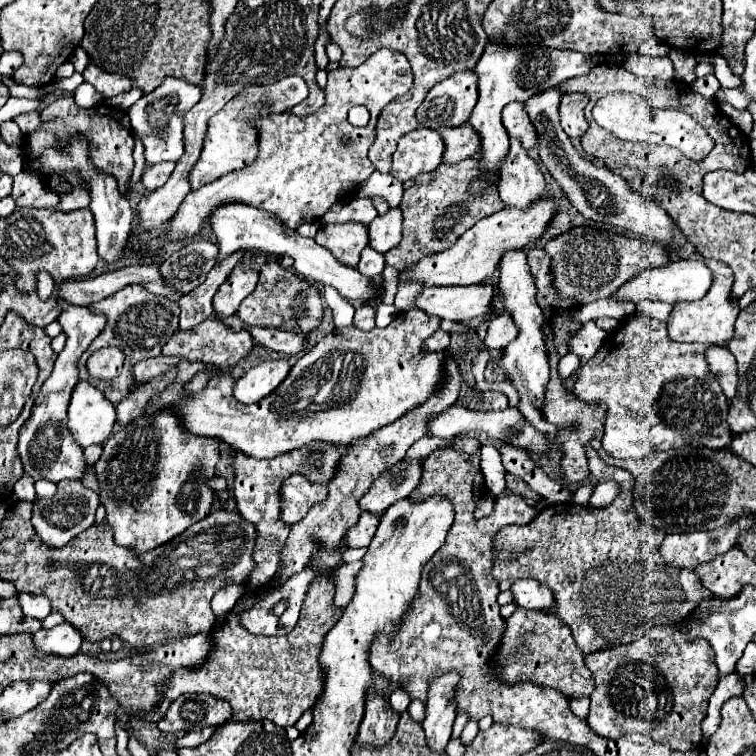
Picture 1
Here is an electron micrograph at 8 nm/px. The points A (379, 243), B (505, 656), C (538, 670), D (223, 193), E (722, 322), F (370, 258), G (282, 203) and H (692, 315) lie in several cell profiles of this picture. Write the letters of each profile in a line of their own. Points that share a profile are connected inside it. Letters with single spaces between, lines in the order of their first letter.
A
B C
D G
E H
F

